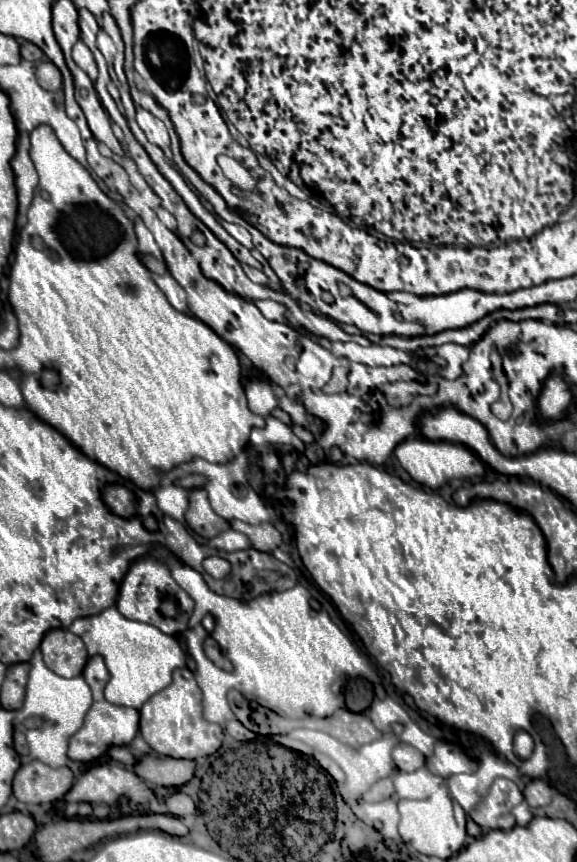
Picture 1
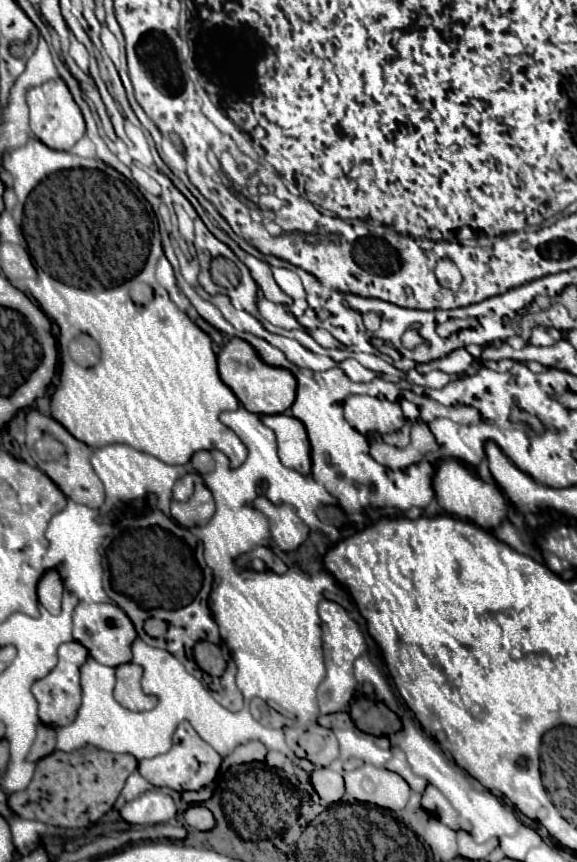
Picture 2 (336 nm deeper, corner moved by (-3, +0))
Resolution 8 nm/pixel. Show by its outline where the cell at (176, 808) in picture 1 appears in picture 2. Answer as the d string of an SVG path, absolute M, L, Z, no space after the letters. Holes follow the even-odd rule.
M192 804L192 806L184 812L184 820L186 820L190 826L198 828L198 830L210 830L210 828L214 828L214 824L216 824L212 812L210 812L206 806L202 806L202 804Z

